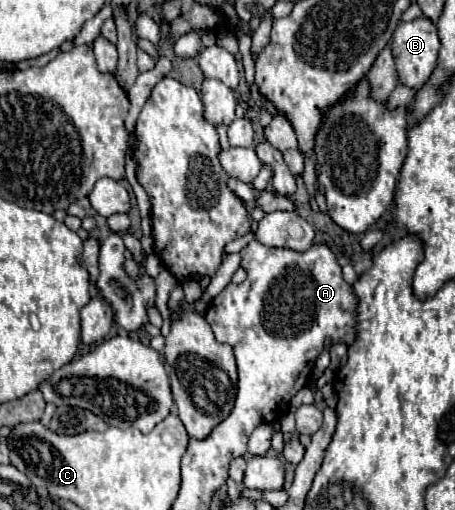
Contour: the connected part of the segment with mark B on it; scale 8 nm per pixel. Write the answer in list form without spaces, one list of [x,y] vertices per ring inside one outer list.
[[[425,16],[401,22],[393,34],[391,48],[397,60],[399,84],[421,88],[429,80],[437,62],[437,28]]]

